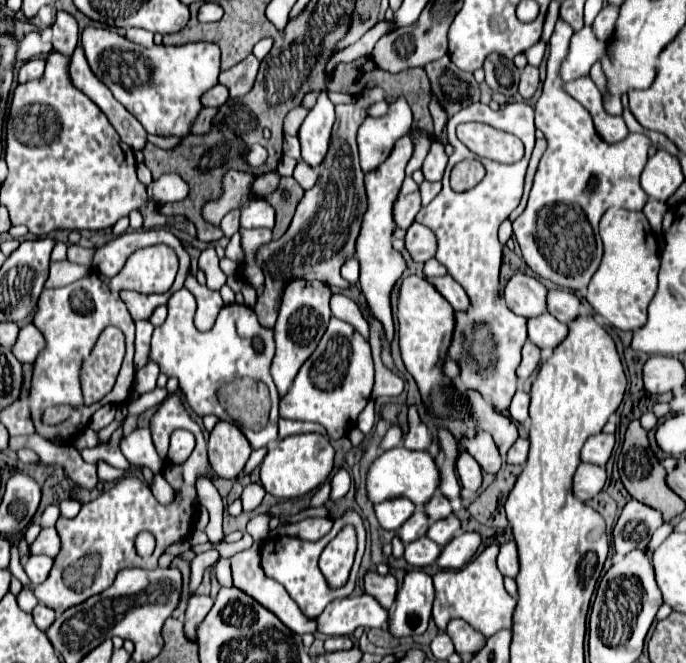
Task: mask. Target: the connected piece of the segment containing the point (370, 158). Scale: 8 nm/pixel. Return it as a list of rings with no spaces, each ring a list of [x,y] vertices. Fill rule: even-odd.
[[[403,96],[389,104],[389,110],[381,118],[365,118],[357,132],[357,146],[363,172],[375,170],[387,160],[395,142],[413,128],[411,108]]]

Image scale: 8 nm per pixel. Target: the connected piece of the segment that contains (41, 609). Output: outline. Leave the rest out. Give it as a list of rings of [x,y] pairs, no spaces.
[[[37,604],[31,614],[33,614],[33,620],[39,630],[47,630],[47,626],[51,626],[51,622],[55,620],[55,612],[43,604]]]

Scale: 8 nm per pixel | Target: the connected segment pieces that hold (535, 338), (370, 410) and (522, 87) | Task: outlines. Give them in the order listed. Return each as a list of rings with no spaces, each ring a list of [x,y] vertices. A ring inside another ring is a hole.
[[[543,312],[535,318],[527,318],[527,332],[529,340],[539,348],[555,348],[567,336],[567,326]]]
[[[373,400],[367,402],[367,406],[363,408],[363,414],[359,414],[359,420],[357,420],[357,428],[363,432],[363,434],[369,434],[375,426],[375,406],[373,406]]]
[[[525,66],[523,70],[521,70],[521,80],[519,80],[519,94],[527,100],[527,98],[531,98],[533,96],[533,92],[535,92],[535,88],[537,88],[537,84],[539,84],[539,70],[535,68],[535,66]]]

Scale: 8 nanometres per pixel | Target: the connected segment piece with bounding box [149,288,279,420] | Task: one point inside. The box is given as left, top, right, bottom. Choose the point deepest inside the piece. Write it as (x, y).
(203, 361)

